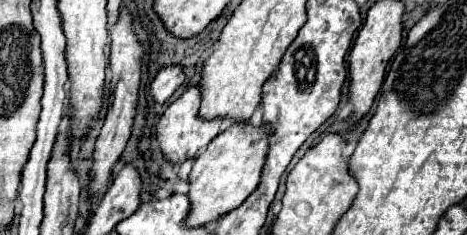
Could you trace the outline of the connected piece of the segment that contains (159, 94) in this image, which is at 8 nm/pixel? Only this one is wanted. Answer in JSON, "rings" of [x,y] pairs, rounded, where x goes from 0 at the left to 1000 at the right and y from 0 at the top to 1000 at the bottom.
{"rings":[[[358,281],[358,289],[345,289],[336,306],[336,323],[328,332],[319,383],[323,383],[323,409],[328,409],[328,434],[332,443],[349,443],[396,340],[396,315],[392,315],[392,289],[388,281]]]}

